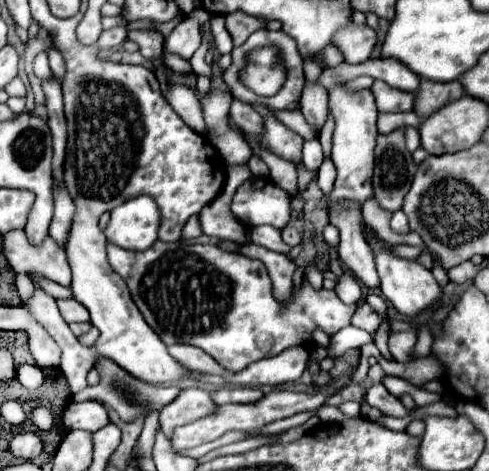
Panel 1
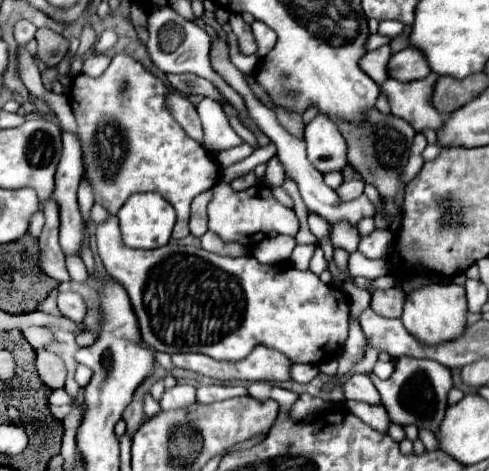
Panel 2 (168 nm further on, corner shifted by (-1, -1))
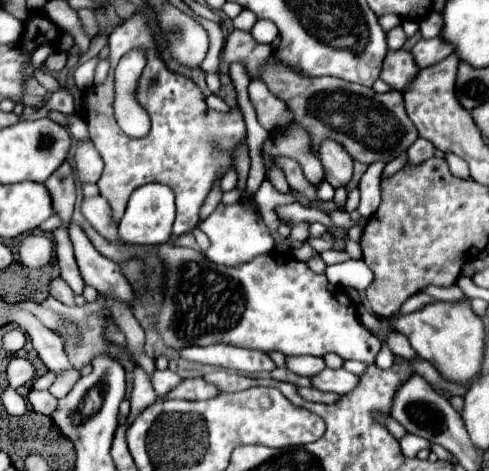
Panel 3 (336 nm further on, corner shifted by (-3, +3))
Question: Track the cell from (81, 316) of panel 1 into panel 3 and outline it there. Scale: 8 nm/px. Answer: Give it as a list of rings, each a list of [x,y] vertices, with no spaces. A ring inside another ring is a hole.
[[[56,277],[56,279],[50,283],[50,295],[56,297],[58,301],[62,301],[64,305],[70,305],[70,307],[76,305],[76,303],[74,303],[74,299],[76,299],[74,291],[72,291],[60,277]]]

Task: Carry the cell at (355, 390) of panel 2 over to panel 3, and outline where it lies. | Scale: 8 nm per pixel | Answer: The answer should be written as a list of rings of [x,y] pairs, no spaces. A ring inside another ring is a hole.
[[[324,369],[322,373],[318,373],[316,377],[310,377],[312,385],[320,391],[330,391],[330,393],[338,393],[338,395],[346,395],[352,389],[358,387],[360,377],[346,371],[346,369]]]

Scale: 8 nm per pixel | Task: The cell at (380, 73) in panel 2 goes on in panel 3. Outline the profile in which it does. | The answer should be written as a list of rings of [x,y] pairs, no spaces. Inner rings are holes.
[[[398,49],[398,51],[388,51],[382,63],[382,71],[380,71],[380,79],[384,83],[388,83],[392,89],[402,91],[404,85],[408,85],[408,81],[412,81],[412,75],[416,75],[416,63],[412,61],[412,53]]]

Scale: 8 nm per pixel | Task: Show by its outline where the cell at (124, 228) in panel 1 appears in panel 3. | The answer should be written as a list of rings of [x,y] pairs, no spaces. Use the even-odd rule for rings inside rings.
[[[148,183],[140,189],[136,189],[130,195],[126,213],[118,225],[120,239],[126,243],[138,243],[138,245],[158,245],[166,243],[172,235],[174,225],[174,193],[162,183]]]

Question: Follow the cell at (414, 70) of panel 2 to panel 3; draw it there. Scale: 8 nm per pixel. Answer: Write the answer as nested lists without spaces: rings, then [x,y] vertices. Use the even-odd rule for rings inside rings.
[[[440,37],[420,39],[420,41],[412,47],[414,61],[416,61],[416,65],[418,65],[420,69],[440,63],[440,61],[446,59],[450,53],[452,53],[452,45],[444,43]]]

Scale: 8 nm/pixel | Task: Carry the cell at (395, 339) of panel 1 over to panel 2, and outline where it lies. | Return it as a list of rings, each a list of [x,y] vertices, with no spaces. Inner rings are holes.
[[[400,357],[396,363],[396,371],[390,379],[382,381],[374,373],[370,374],[374,387],[378,389],[382,403],[388,411],[388,417],[396,425],[416,425],[418,429],[428,429],[434,435],[438,433],[438,425],[448,409],[448,391],[452,389],[452,375],[450,369],[436,361],[428,359],[412,359]]]

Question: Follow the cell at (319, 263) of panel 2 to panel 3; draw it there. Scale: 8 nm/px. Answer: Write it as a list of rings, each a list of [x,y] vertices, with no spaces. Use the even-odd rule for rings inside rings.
[[[330,249],[330,251],[322,251],[322,253],[320,253],[320,257],[324,259],[324,263],[326,263],[326,265],[342,263],[342,261],[348,261],[348,259],[350,259],[346,251],[340,251],[340,253],[338,253],[338,251],[332,251],[332,249]]]

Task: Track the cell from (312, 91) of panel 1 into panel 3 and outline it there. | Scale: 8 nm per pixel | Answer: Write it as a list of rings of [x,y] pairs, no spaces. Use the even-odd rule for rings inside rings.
[[[324,139],[318,147],[318,159],[324,167],[324,179],[332,187],[344,187],[350,181],[354,161],[338,141]]]

